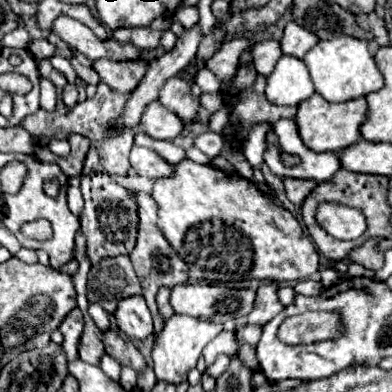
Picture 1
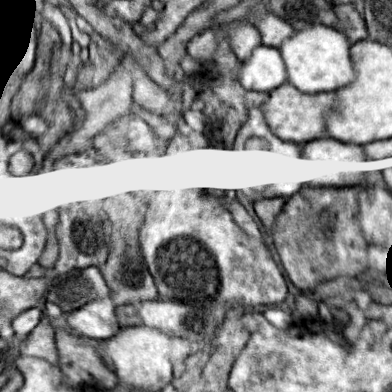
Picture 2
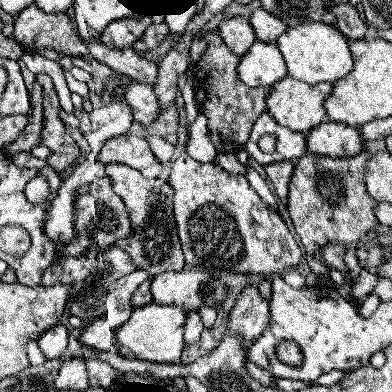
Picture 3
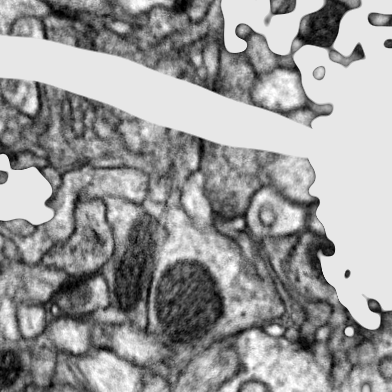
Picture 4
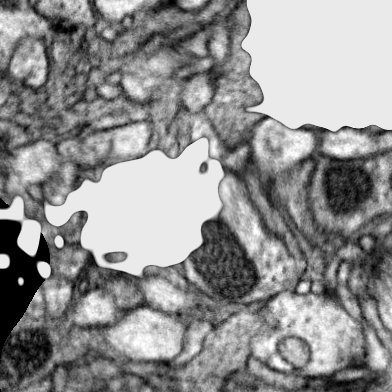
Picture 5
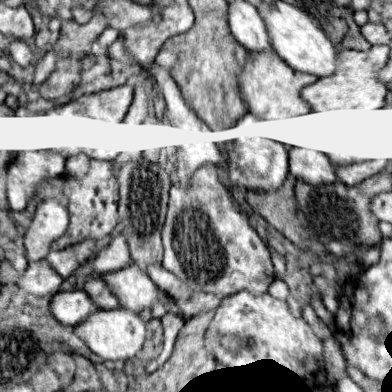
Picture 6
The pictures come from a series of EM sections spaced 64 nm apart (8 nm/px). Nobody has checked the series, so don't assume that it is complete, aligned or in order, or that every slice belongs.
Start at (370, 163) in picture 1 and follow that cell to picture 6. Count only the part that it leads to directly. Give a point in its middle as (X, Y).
(310, 164)

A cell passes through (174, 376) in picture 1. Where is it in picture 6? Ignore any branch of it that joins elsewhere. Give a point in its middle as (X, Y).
(116, 336)

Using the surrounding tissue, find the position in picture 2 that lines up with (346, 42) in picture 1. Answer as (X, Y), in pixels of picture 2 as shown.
(324, 33)

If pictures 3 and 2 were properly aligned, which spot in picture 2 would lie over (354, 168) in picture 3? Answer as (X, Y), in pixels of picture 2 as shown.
(350, 200)

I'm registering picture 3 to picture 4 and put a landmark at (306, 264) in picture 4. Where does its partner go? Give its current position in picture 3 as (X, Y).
(308, 192)

